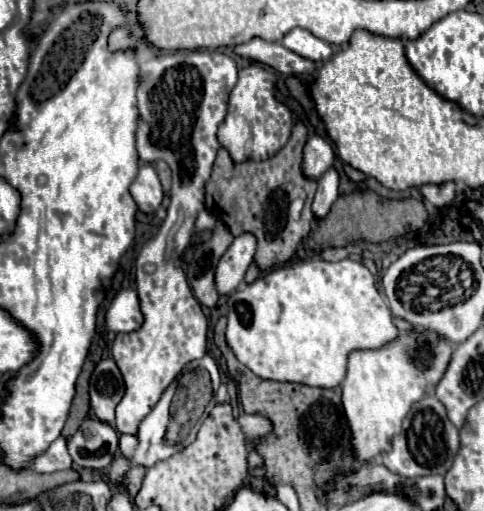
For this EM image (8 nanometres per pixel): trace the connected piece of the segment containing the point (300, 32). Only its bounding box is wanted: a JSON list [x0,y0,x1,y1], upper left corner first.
[282,28,332,62]

